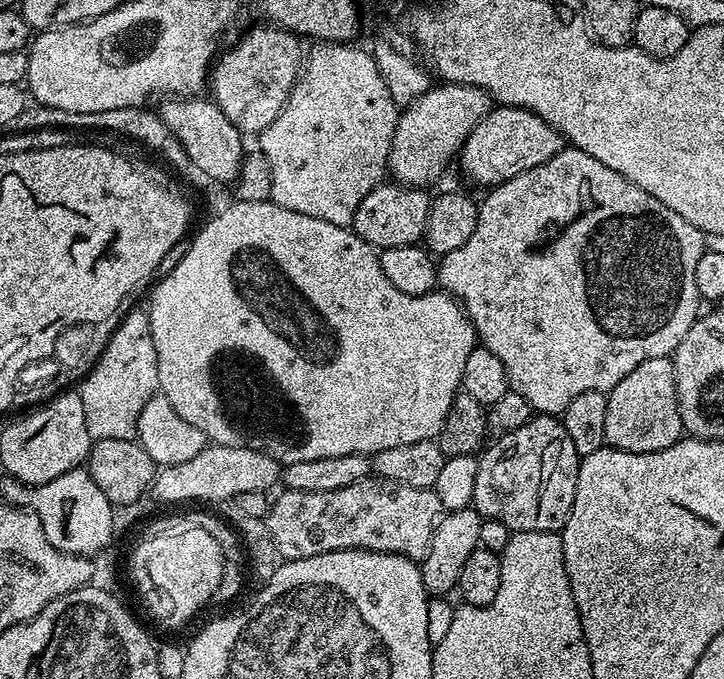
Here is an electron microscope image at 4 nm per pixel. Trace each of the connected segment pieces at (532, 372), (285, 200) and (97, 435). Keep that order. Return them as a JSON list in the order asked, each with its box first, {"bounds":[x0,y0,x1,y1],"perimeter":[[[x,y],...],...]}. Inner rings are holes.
[{"bounds":[438,146,706,417],"perimeter":[[[565,146],[561,148],[550,162],[542,162],[542,166],[534,166],[534,170],[526,170],[506,182],[497,184],[487,193],[488,196],[478,204],[478,226],[474,226],[474,234],[466,242],[466,246],[458,246],[458,250],[450,250],[450,254],[439,257],[438,284],[448,295],[460,301],[461,308],[474,326],[477,341],[490,354],[496,355],[506,366],[506,378],[511,391],[517,392],[529,404],[536,414],[559,417],[578,398],[578,394],[586,394],[586,390],[607,393],[634,366],[642,366],[646,358],[672,356],[676,347],[686,338],[686,330],[698,318],[702,301],[698,294],[698,286],[694,286],[694,269],[698,266],[698,258],[706,251],[704,233],[700,232],[682,214],[674,214],[670,206],[662,206],[658,198],[646,194],[634,182],[622,178],[622,174],[614,174],[610,166],[602,166],[598,158],[590,158],[582,150]]]},{"bounds":[258,42,398,226],"perimeter":[[[352,42],[317,43],[313,47],[316,49],[313,52],[311,49],[307,53],[302,65],[300,78],[297,80],[294,90],[286,102],[286,106],[282,106],[278,118],[274,118],[274,122],[270,122],[270,126],[266,126],[266,130],[259,133],[258,136],[258,140],[260,140],[260,144],[258,144],[259,151],[263,152],[270,162],[270,170],[272,171],[272,195],[270,197],[272,203],[282,206],[286,210],[308,212],[310,218],[322,218],[322,222],[334,222],[345,226],[351,225],[354,212],[358,210],[358,205],[361,204],[362,198],[366,198],[366,194],[370,194],[370,190],[374,190],[379,184],[385,183],[386,173],[388,172],[388,159],[392,149],[392,139],[396,129],[396,117],[398,115],[398,105],[394,102],[394,98],[390,98],[390,90],[378,70],[375,55],[369,49],[367,52],[364,48],[355,48],[356,46]]]},{"bounds":[78,311,160,441],"perimeter":[[[147,311],[130,312],[121,319],[108,345],[96,360],[96,365],[78,384],[82,411],[86,414],[86,430],[93,441],[106,438],[133,439],[137,435],[140,415],[146,402],[160,392],[158,354],[154,348]]]}]

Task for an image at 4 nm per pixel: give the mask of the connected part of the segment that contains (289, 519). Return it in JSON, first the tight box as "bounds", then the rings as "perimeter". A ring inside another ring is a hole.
{"bounds":[266,474,445,562],"perimeter":[[[375,474],[354,482],[354,486],[342,486],[342,490],[284,490],[281,493],[277,500],[275,497],[271,501],[266,523],[270,538],[274,538],[278,545],[278,554],[282,554],[286,562],[351,548],[367,552],[397,552],[399,556],[420,562],[430,550],[436,524],[445,511],[433,489],[406,486]]]}

